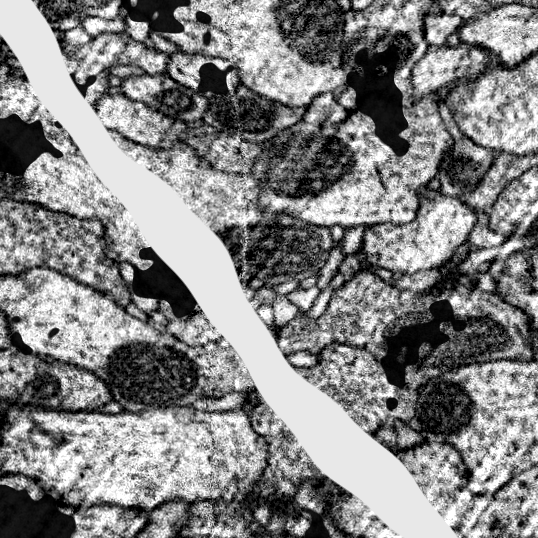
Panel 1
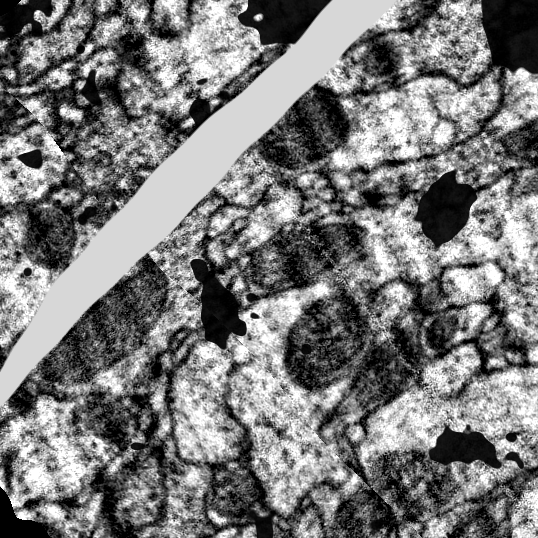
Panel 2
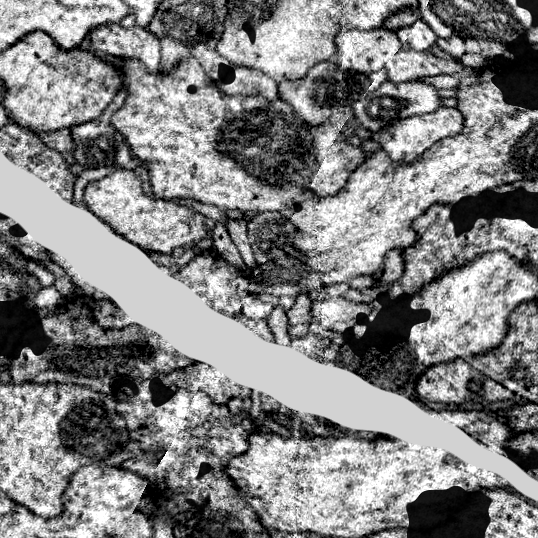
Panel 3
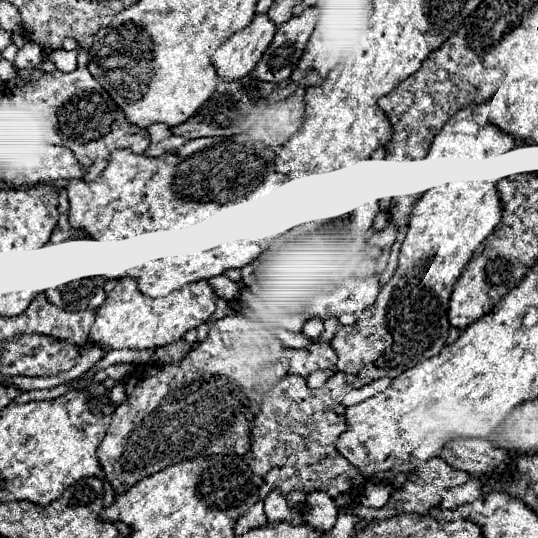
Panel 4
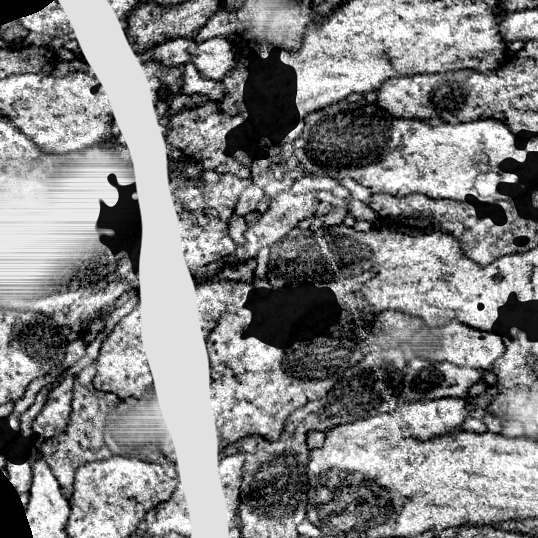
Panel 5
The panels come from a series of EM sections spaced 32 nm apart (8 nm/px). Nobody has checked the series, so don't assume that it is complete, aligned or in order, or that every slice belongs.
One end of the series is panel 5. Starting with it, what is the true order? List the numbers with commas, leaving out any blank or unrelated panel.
5, 2, 4, 1, 3

